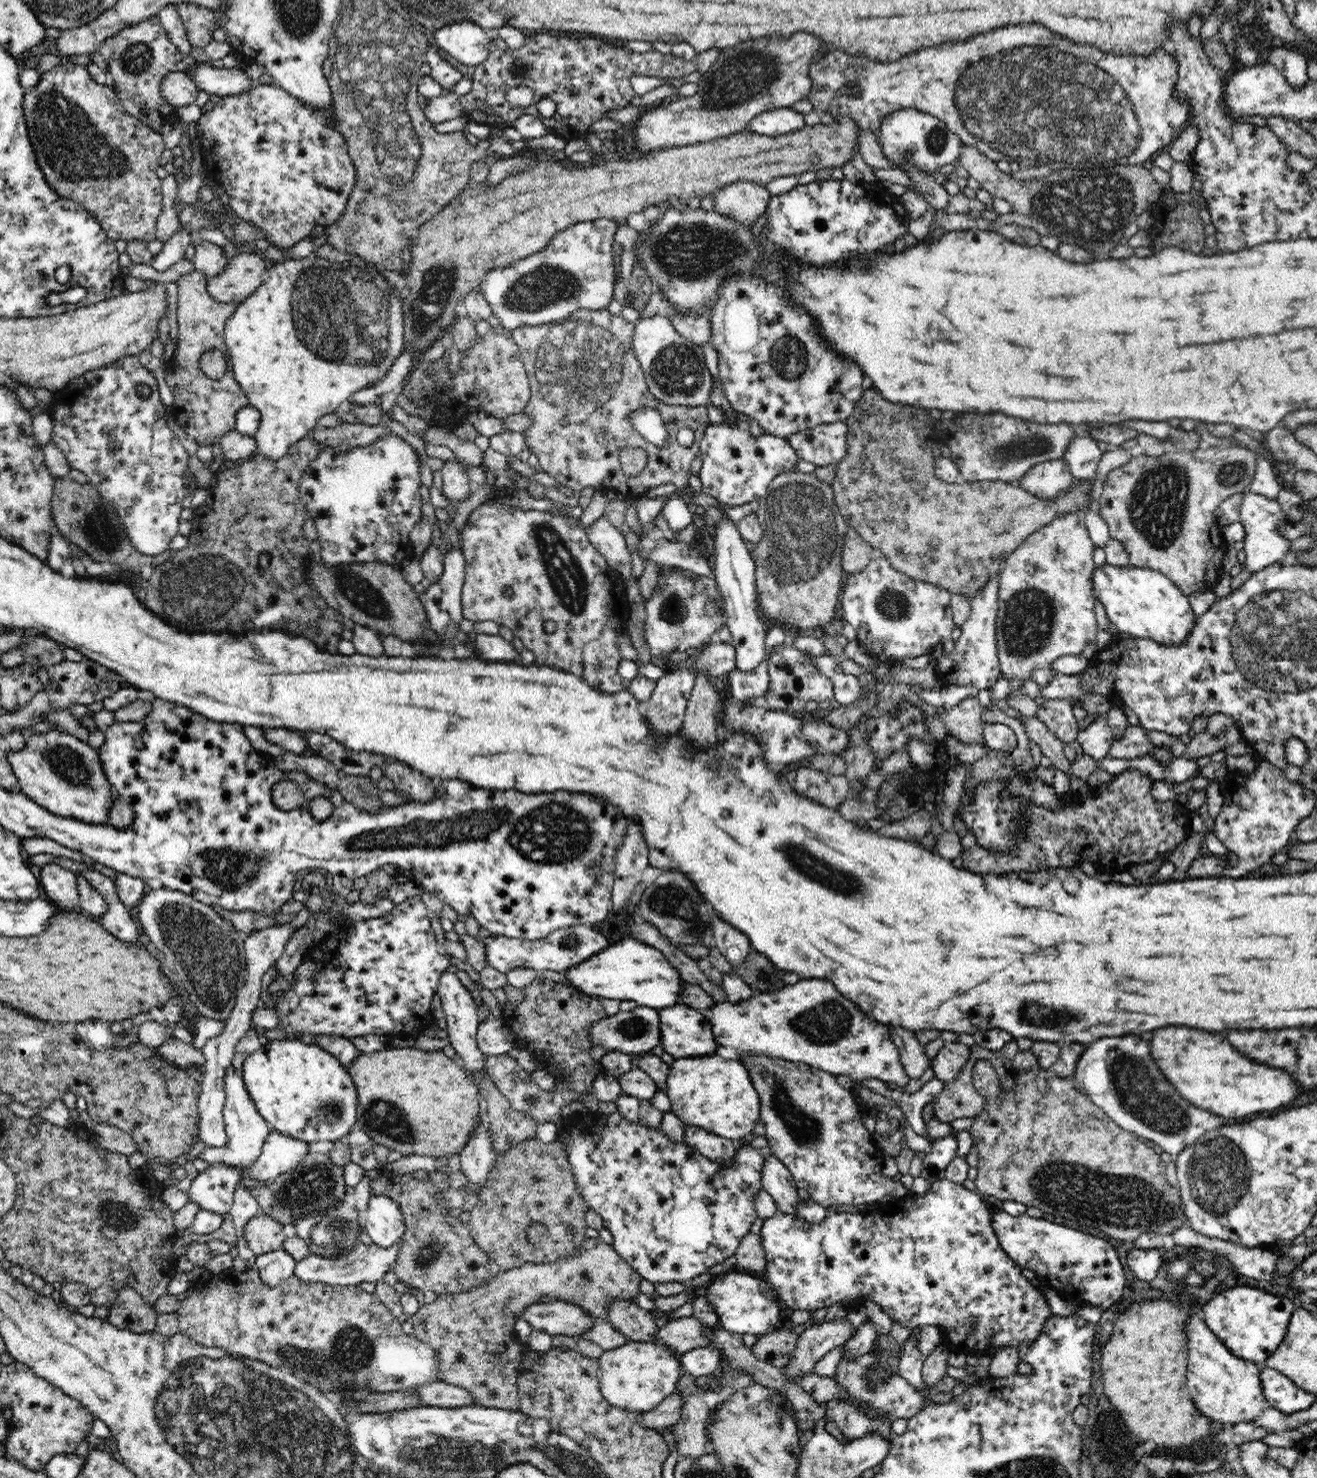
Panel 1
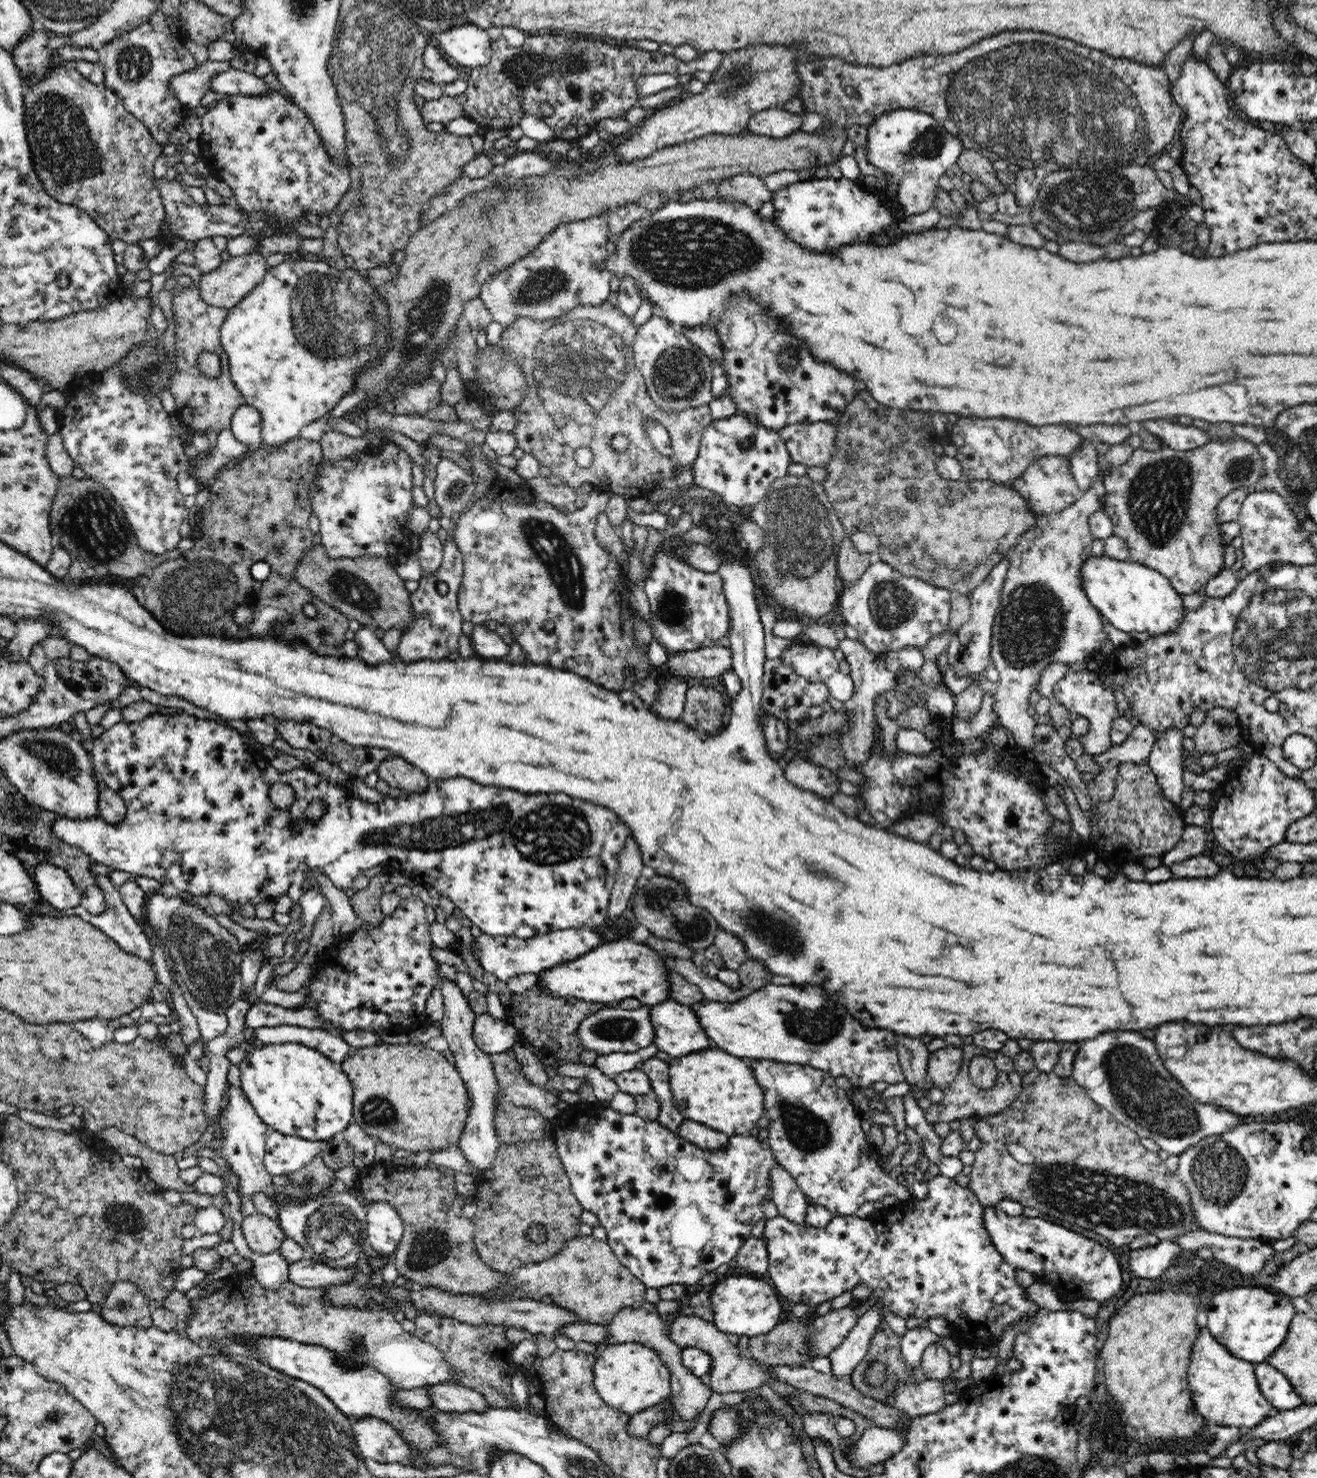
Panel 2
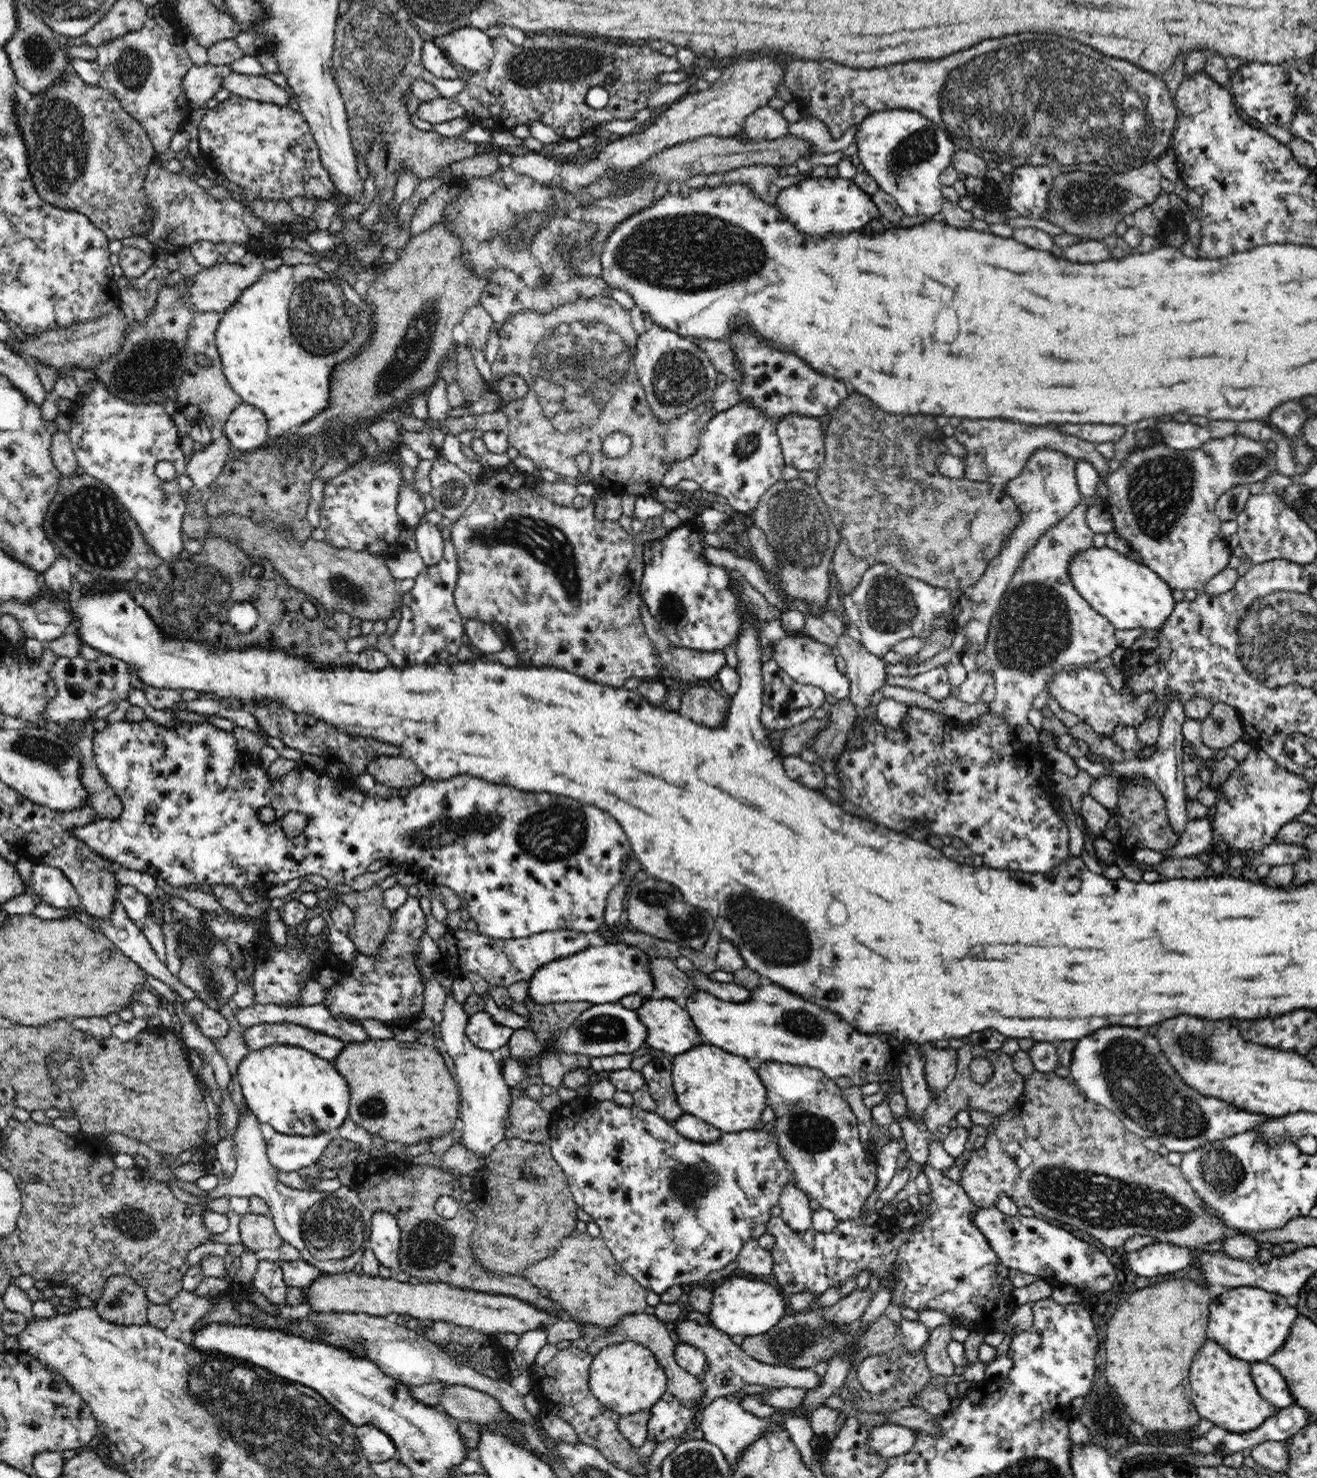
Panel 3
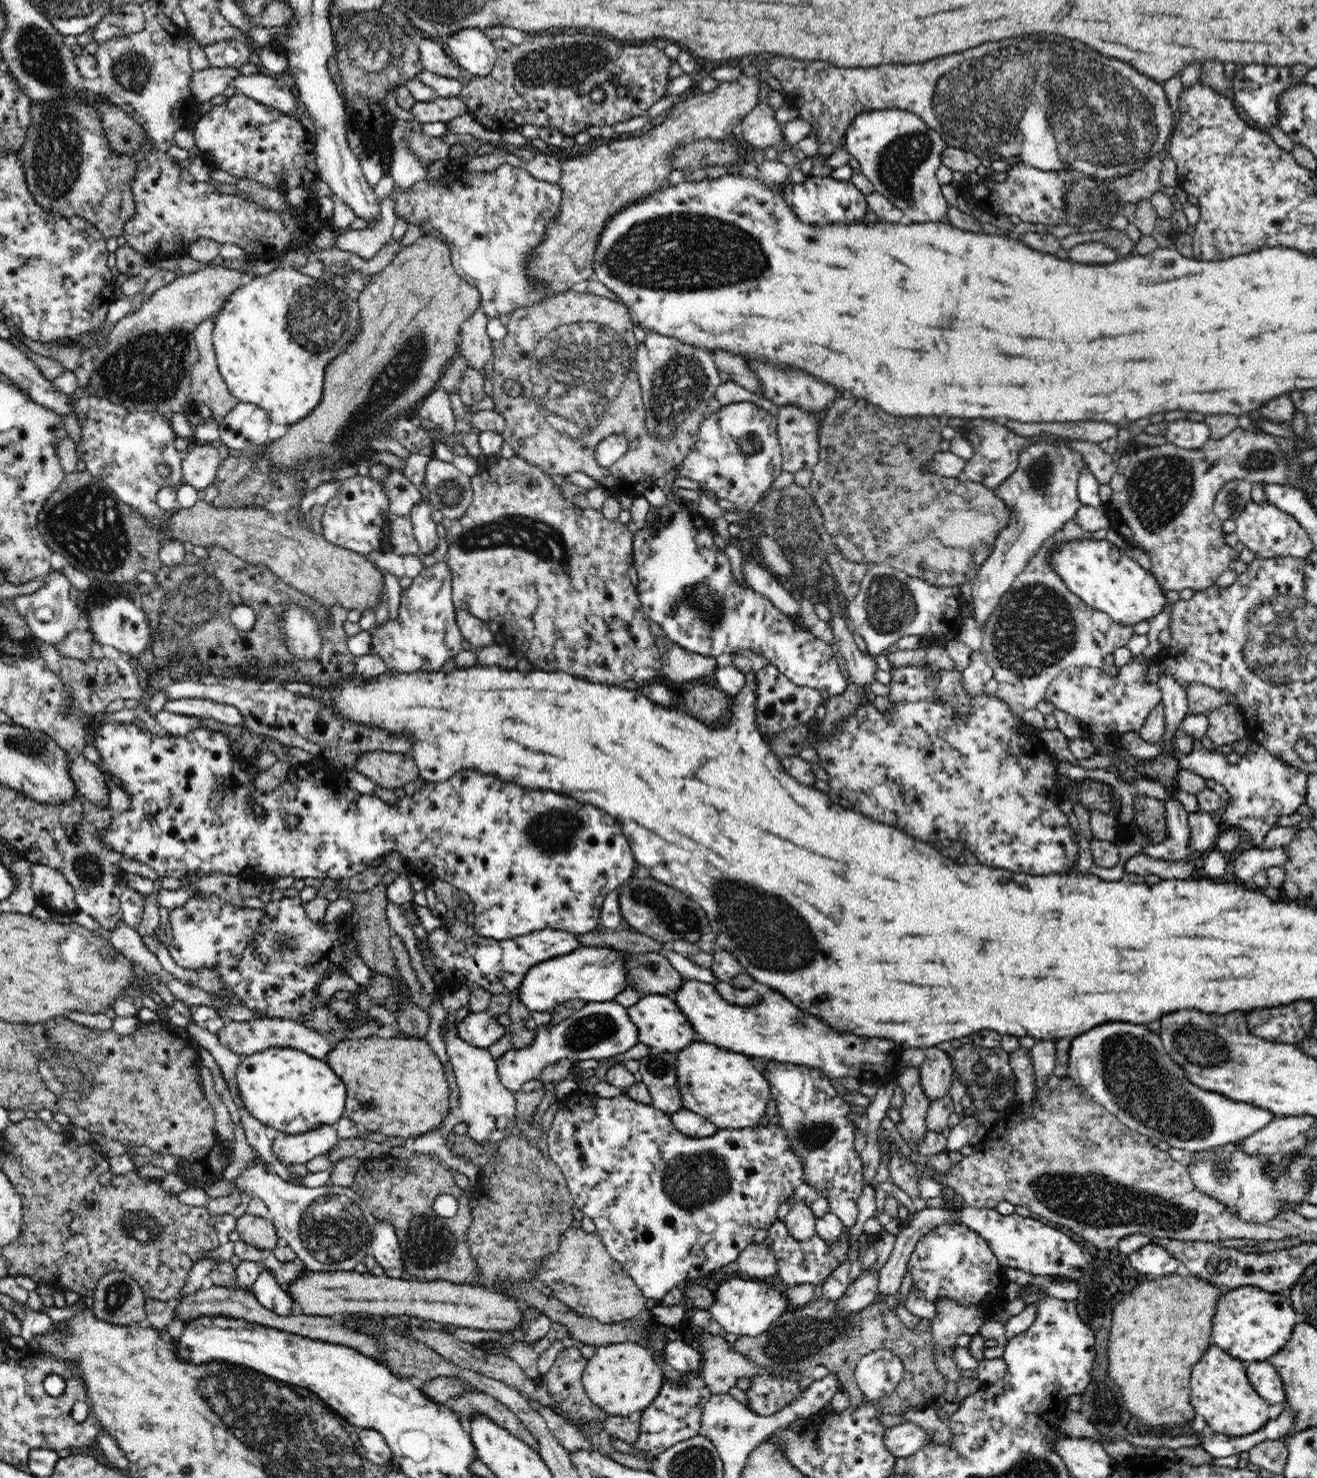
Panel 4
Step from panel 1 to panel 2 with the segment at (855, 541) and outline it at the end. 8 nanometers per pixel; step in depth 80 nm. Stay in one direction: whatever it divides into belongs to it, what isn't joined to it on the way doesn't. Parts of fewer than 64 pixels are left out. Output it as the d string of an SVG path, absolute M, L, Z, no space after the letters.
M847 535L842 540L837 554L837 575L841 580L841 587L856 584L858 578L866 572L871 565L868 553L858 552L853 541Z

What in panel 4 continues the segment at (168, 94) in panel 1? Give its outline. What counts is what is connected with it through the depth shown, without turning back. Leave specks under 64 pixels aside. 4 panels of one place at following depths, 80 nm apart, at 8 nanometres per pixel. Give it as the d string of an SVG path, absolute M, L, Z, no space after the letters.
M212 66L201 70L193 71L192 80L190 82L190 92L198 104L208 102L218 96L224 94L224 90L231 85L232 80L241 73L235 68L214 68Z

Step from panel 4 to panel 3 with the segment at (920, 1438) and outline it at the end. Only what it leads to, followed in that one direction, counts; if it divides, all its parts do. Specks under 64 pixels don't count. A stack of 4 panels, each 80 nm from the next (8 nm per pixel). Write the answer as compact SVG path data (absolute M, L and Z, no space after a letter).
M894 1424L870 1427L868 1447L872 1453L878 1453L882 1457L908 1454L916 1442L916 1432L916 1429Z

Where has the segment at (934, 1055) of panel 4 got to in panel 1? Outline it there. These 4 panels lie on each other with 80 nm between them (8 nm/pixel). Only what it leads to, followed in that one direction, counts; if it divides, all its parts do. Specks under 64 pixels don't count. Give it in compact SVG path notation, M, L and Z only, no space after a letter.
M960 1041L945 1042L931 1060L935 1078L942 1083L952 1082L963 1070L970 1054L970 1046Z

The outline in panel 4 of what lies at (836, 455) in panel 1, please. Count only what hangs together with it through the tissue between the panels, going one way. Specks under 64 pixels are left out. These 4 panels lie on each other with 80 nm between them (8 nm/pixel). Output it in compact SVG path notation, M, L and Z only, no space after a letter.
M796 405L778 408L777 435L781 445L782 470L810 470L819 459L818 420L814 412Z

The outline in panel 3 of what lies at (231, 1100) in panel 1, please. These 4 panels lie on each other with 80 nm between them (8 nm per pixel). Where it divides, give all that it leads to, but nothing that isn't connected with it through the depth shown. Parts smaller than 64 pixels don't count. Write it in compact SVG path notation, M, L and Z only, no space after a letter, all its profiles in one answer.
M246 1108L244 1114L239 1112L238 1126L234 1134L234 1145L236 1145L236 1169L231 1179L216 1187L213 1191L204 1194L208 1200L218 1197L240 1196L250 1198L257 1196L266 1201L270 1208L271 1216L278 1234L283 1242L287 1242L300 1251L301 1258L312 1266L318 1266L322 1272L346 1273L352 1272L356 1264L362 1259L362 1254L367 1249L372 1226L372 1212L368 1211L361 1202L359 1194L351 1187L342 1185L334 1192L319 1192L316 1189L308 1190L292 1189L284 1185L278 1179L278 1171L268 1160L267 1142L262 1136L260 1122L250 1110Z

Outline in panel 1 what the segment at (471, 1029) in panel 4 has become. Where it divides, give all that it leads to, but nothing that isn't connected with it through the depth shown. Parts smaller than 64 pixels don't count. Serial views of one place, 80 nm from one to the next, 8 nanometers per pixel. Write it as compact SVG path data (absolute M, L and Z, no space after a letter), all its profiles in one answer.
M501 1019L479 1021L477 1028L478 1048L486 1056L506 1055L515 1044L515 1034Z

